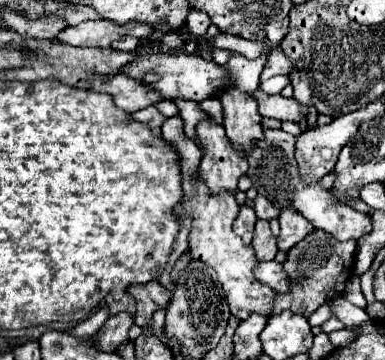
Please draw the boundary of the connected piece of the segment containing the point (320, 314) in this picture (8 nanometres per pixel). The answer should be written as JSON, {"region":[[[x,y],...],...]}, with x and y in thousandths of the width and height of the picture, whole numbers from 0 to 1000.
{"region":[[[839,844],[839,850],[829,850],[829,856],[803,878],[803,900],[808,900],[808,906],[834,906],[834,900],[849,894],[860,878],[865,878],[865,872],[860,872],[860,850],[855,850],[855,844]]]}

